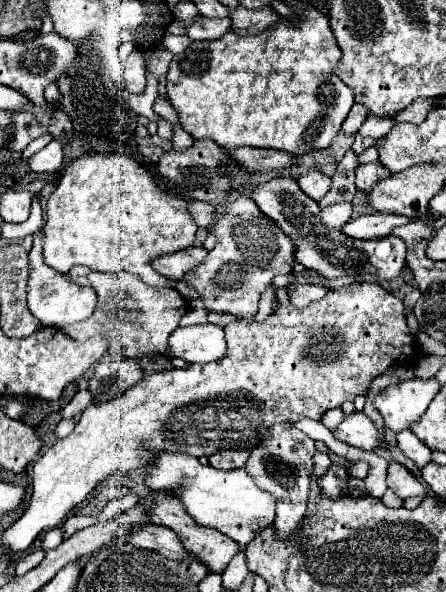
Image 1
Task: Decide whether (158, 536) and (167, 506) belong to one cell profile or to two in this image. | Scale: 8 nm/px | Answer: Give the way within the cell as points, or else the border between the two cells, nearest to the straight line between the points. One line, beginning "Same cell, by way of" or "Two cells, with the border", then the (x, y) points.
Two cells, with the border (151, 522), (156, 525), (163, 525), (165, 528), (171, 529), (176, 533), (181, 544), (190, 553), (197, 555), (197, 559)

